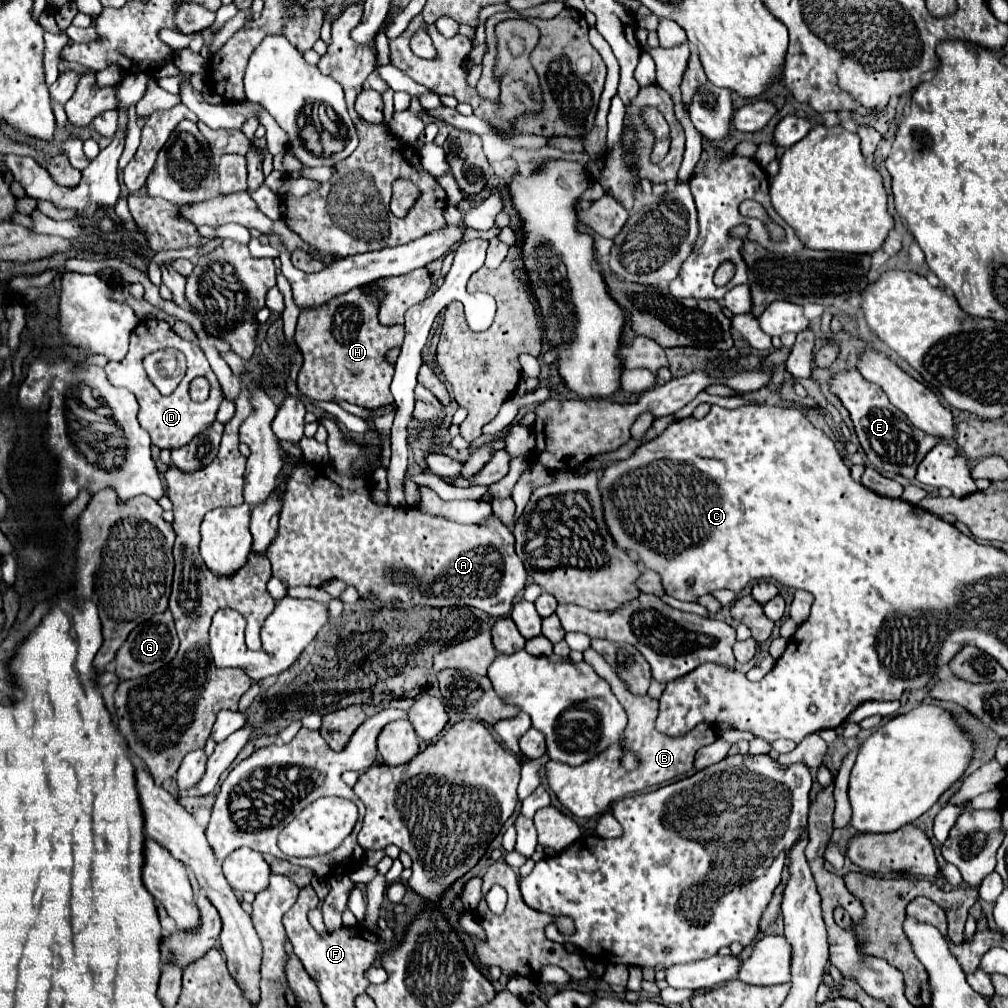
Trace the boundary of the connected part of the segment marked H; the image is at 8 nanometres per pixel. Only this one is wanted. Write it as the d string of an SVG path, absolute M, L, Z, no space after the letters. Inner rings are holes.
M353 288L341 296L331 298L329 302L317 308L305 308L305 312L299 314L297 332L295 332L297 344L303 352L303 366L297 378L299 392L303 392L313 402L343 398L367 410L377 410L377 408L393 404L393 396L389 392L393 366L385 360L385 354L391 348L401 346L405 330L403 326L381 326L377 318L377 310L379 310L379 300L371 288Z

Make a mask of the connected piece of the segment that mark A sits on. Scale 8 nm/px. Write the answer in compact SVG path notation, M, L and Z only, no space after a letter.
M365 446L365 452L353 462L353 468L351 472L347 474L341 474L331 462L327 464L315 464L315 462L301 462L299 466L295 466L289 474L285 472L279 472L279 476L289 476L287 482L285 482L285 492L281 494L281 512L279 512L279 532L277 532L277 538L271 542L269 550L267 550L267 556L269 556L269 562L271 562L271 570L273 570L273 576L279 578L281 582L285 582L287 586L321 586L325 584L327 580L341 580L345 582L347 586L353 586L357 588L359 596L365 598L365 594L373 594L373 602L369 604L369 614L375 616L379 610L391 606L393 600L399 600L403 604L411 604L411 606L473 606L473 608L479 608L495 618L501 618L501 616L507 616L513 608L513 598L525 588L525 580L527 580L527 572L525 572L525 566L523 562L519 560L519 556L515 554L515 538L511 534L511 530L493 514L493 518L489 518L489 522L479 522L479 524L459 524L459 522L453 522L453 520L447 520L447 518L437 518L433 514L421 514L421 510L417 510L415 506L391 506L391 504L377 504L373 498L371 498L371 482L369 478L365 478L363 474L363 468L367 464L373 464L369 462L369 456L375 456L379 458L381 454L381 448L379 446Z

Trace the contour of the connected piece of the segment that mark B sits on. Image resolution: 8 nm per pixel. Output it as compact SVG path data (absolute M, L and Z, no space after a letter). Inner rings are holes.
M587 650L585 652L585 662L591 664L595 668L595 672L609 682L609 686L613 688L615 696L619 698L621 706L627 712L627 726L623 730L623 744L621 746L609 746L609 750L603 750L597 758L591 758L589 762L583 762L581 766L565 766L561 762L553 762L549 760L545 766L547 772L547 782L551 786L551 790L557 794L559 802L569 808L577 818L595 818L599 814L603 814L613 802L621 800L623 796L641 792L645 788L655 788L655 786L665 786L667 782L677 780L679 776L687 776L695 770L693 762L695 762L695 752L711 742L715 742L717 738L717 730L711 722L703 722L697 724L691 732L687 732L685 736L667 736L663 732L659 732L655 728L655 718L657 718L657 710L659 710L659 700L645 696L635 696L625 682L621 682L617 678L617 674L611 670L611 666L605 662L605 658L601 658L601 654L597 654L595 650ZM623 750L629 750L633 754L637 754L639 766L637 770L625 770L621 766L621 758L623 758Z

